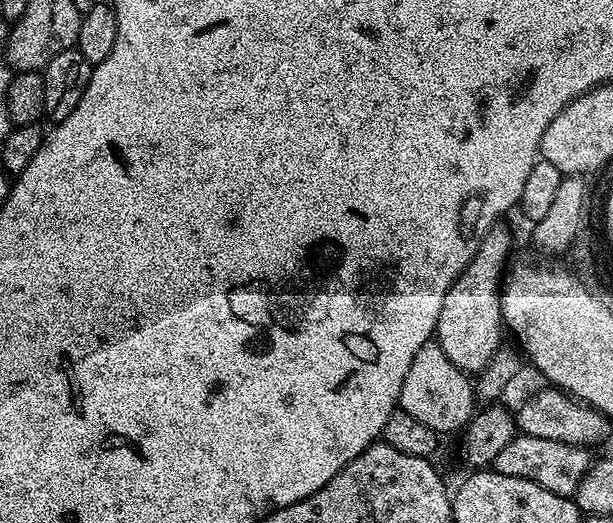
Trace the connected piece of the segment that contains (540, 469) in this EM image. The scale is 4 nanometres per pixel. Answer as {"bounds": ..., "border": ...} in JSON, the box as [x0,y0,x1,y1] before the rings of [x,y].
{"bounds":[493,435,593,498],"border":[[[517,435],[502,451],[497,454],[493,469],[501,475],[509,475],[513,479],[529,479],[545,491],[553,491],[553,495],[574,498],[577,483],[593,464],[593,457],[587,454],[588,450],[582,445],[570,445],[554,439],[534,438],[533,435]]]}

